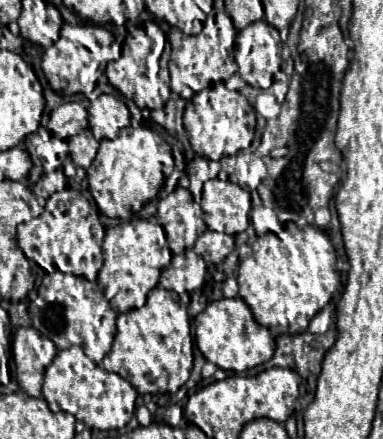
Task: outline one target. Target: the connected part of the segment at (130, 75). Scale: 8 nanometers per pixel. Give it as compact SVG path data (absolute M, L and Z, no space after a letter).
M146 21L141 25L127 23L127 31L129 33L127 33L127 39L125 39L123 49L121 49L121 59L111 61L107 65L107 71L105 71L107 79L127 99L133 99L139 109L163 109L172 93L169 87L170 75L168 70L171 46L166 40L166 34L153 21Z

